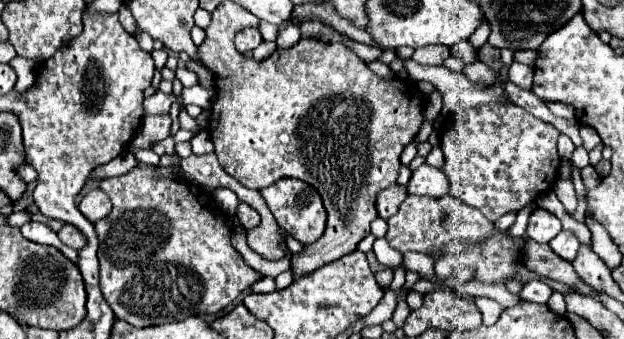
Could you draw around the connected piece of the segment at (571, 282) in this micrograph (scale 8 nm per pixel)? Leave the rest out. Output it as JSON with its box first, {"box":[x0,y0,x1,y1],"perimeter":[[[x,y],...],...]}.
{"box":[523,238,593,294],"perimeter":[[[527,238],[527,248],[523,248],[525,252],[525,260],[523,260],[523,266],[529,268],[531,272],[543,276],[543,278],[549,278],[549,280],[557,280],[557,282],[563,282],[567,286],[577,286],[579,292],[583,294],[593,294],[593,288],[589,288],[587,284],[583,284],[579,280],[579,276],[575,274],[571,262],[567,260],[561,260],[549,244],[539,244],[531,238]]]}

